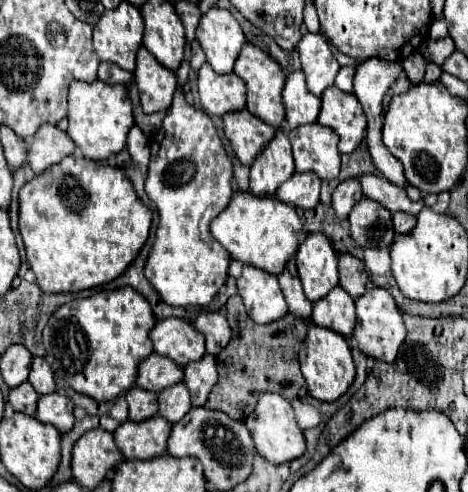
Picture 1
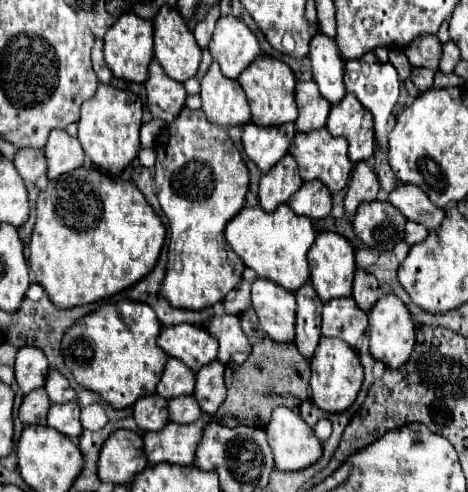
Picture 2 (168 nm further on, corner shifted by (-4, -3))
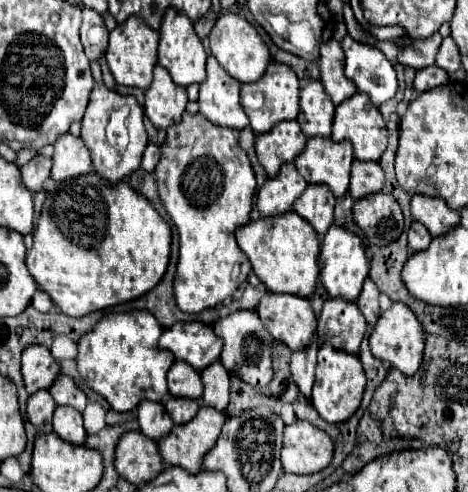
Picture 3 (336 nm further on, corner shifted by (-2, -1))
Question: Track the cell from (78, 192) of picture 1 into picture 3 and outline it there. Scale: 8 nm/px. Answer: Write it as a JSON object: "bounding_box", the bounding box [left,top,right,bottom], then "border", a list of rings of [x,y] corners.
{"bounding_box":[26,173,170,317],"border":[[[88,173],[62,181],[56,185],[54,193],[48,193],[40,221],[34,229],[34,245],[26,253],[26,267],[62,313],[82,317],[142,297],[148,289],[154,289],[166,273],[170,245],[170,225],[158,215],[146,197],[136,193],[128,183],[112,185],[96,173]]]}

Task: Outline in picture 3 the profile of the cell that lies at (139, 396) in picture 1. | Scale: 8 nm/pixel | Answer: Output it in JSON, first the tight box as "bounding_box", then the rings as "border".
{"bounding_box":[138,401,174,441],"border":[[[142,401],[140,403],[138,423],[140,423],[140,431],[154,441],[166,437],[174,427],[174,423],[172,423],[170,415],[166,413],[164,405],[162,403],[152,403],[152,401]]]}

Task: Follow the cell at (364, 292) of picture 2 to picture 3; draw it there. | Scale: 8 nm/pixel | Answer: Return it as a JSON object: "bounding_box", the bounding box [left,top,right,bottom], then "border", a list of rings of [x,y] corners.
{"bounding_box":[356,279,380,325],"border":[[[366,279],[364,289],[362,289],[362,293],[360,293],[360,297],[358,297],[356,305],[360,307],[362,315],[366,317],[366,321],[368,321],[370,325],[374,325],[374,323],[378,321],[378,317],[380,317],[378,295],[380,295],[380,291],[378,291],[378,289],[376,289],[376,285],[372,283],[372,279]]]}

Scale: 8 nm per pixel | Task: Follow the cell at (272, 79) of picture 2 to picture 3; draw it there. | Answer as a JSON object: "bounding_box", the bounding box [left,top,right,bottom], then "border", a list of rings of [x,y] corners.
{"bounding_box":[240,61,300,135],"border":[[[272,61],[268,65],[268,69],[262,75],[260,81],[256,81],[256,83],[244,83],[242,85],[242,91],[240,91],[240,101],[242,101],[244,113],[250,119],[250,127],[254,129],[254,133],[256,135],[268,133],[280,121],[296,119],[296,115],[300,111],[298,93],[300,93],[300,85],[298,85],[296,73],[288,65],[276,63],[276,61]]]}

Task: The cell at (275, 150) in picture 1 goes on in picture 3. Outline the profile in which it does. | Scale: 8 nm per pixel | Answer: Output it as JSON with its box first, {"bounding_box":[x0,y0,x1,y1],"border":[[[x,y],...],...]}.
{"bounding_box":[256,163,308,217],"border":[[[286,163],[280,169],[280,177],[268,179],[262,189],[258,191],[256,207],[262,213],[262,217],[274,217],[288,213],[294,205],[294,201],[304,193],[308,183],[300,173],[296,171],[294,163]]]}

